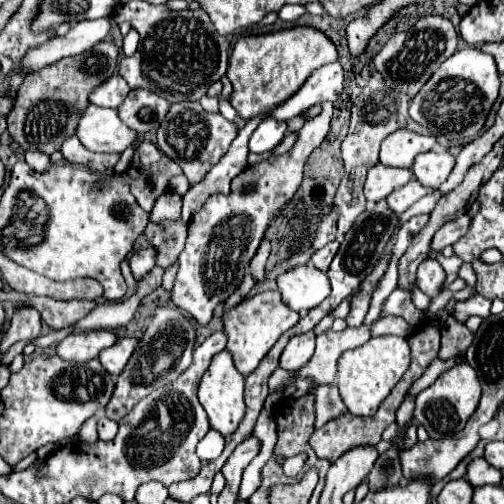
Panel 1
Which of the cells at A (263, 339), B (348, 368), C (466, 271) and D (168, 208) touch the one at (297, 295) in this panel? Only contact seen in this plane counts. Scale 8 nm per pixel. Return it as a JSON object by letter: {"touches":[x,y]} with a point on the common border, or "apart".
{"A":{"touches":[286,304]},"B":"apart","C":"apart","D":"apart"}

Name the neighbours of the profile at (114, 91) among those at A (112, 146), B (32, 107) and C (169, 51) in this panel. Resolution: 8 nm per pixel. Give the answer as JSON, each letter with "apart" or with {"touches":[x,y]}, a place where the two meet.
{"A":{"touches":[102,106]},"B":{"touches":[99,84]},"C":{"touches":[125,80]}}

